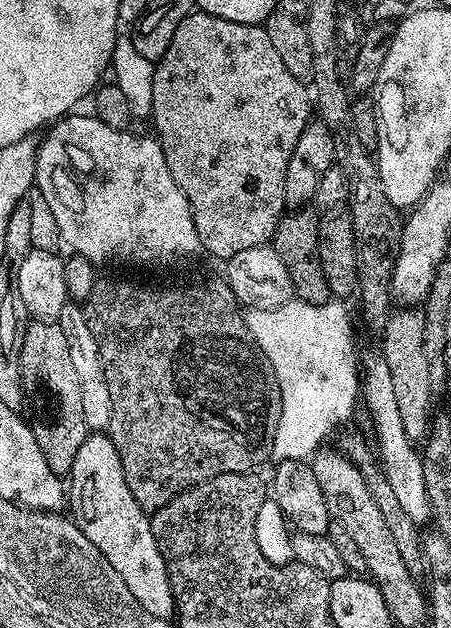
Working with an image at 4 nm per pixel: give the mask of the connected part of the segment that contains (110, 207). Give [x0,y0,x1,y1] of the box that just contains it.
[34,112,202,266]

